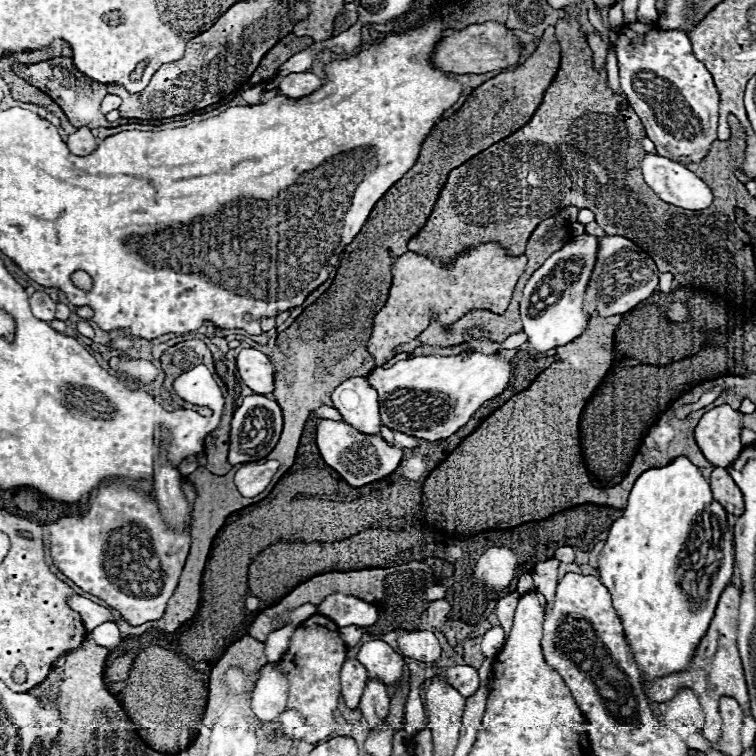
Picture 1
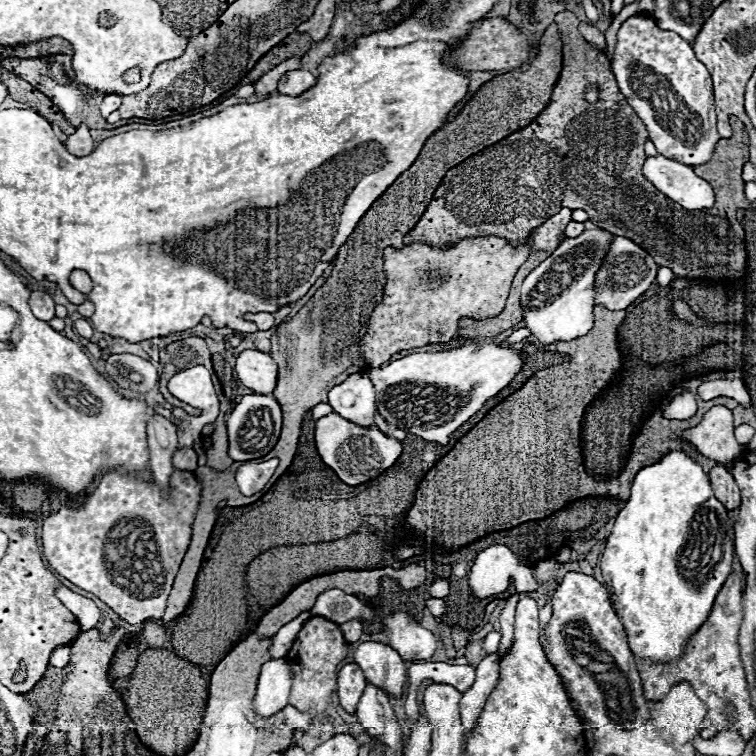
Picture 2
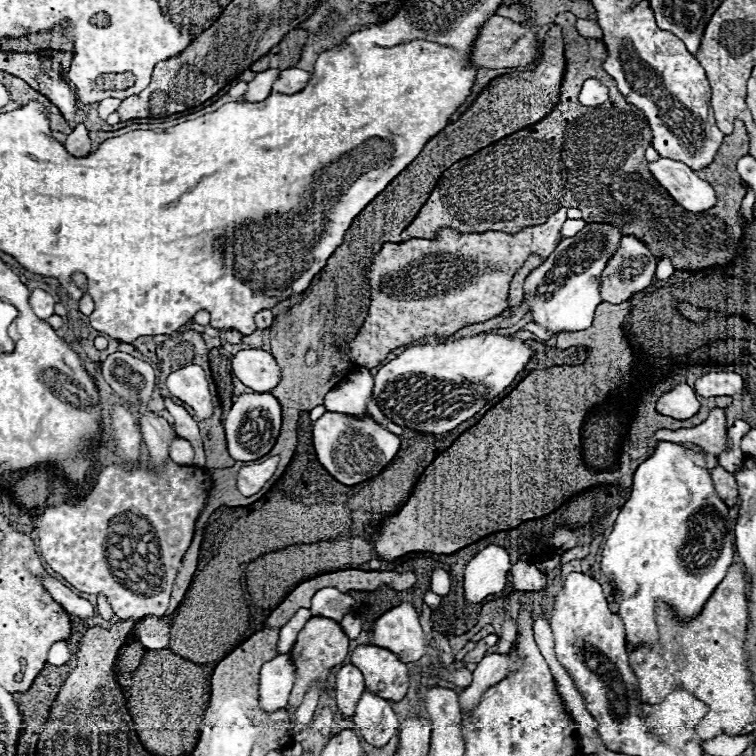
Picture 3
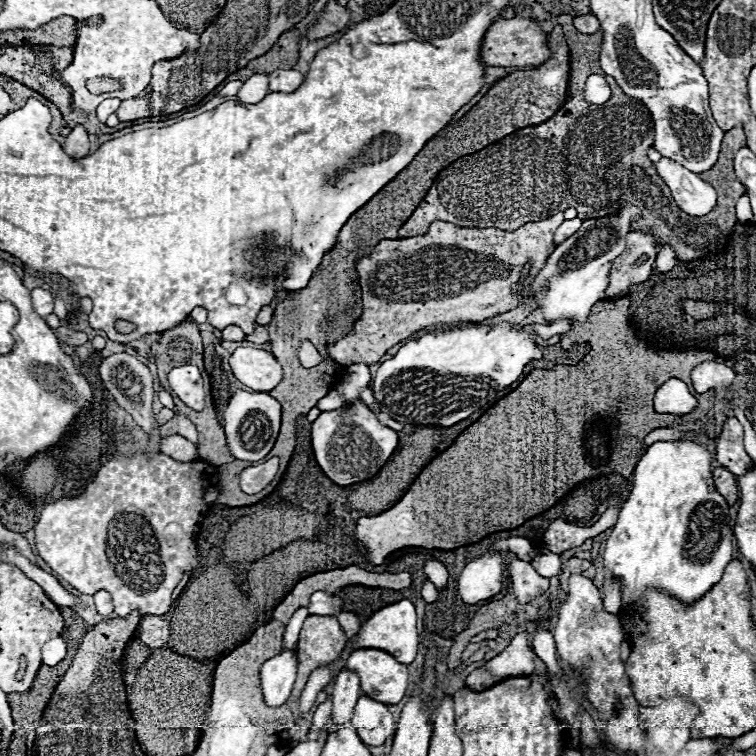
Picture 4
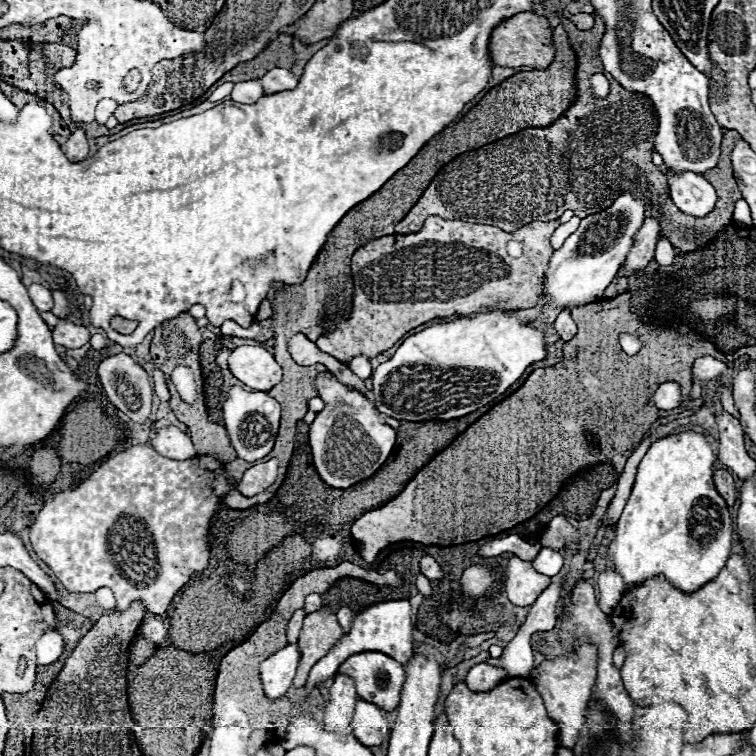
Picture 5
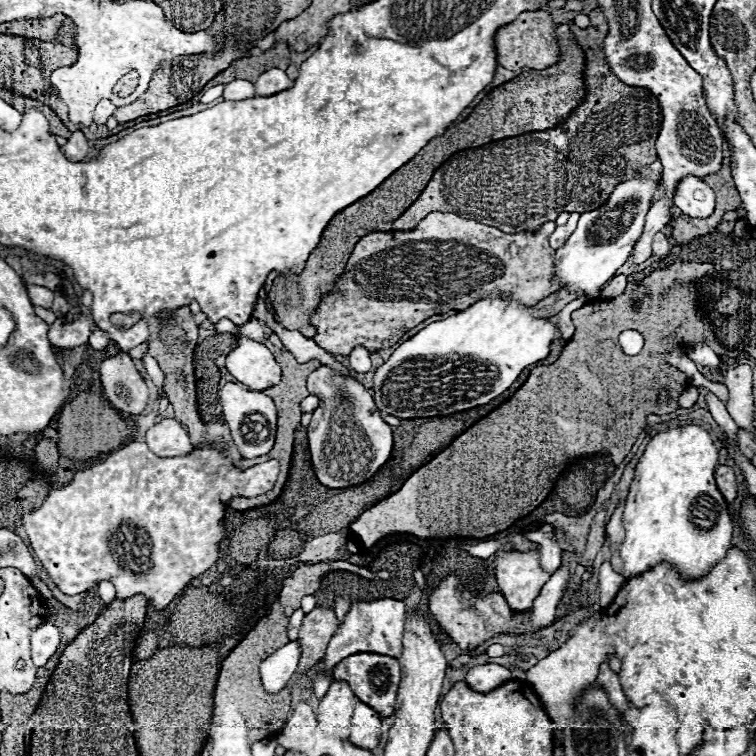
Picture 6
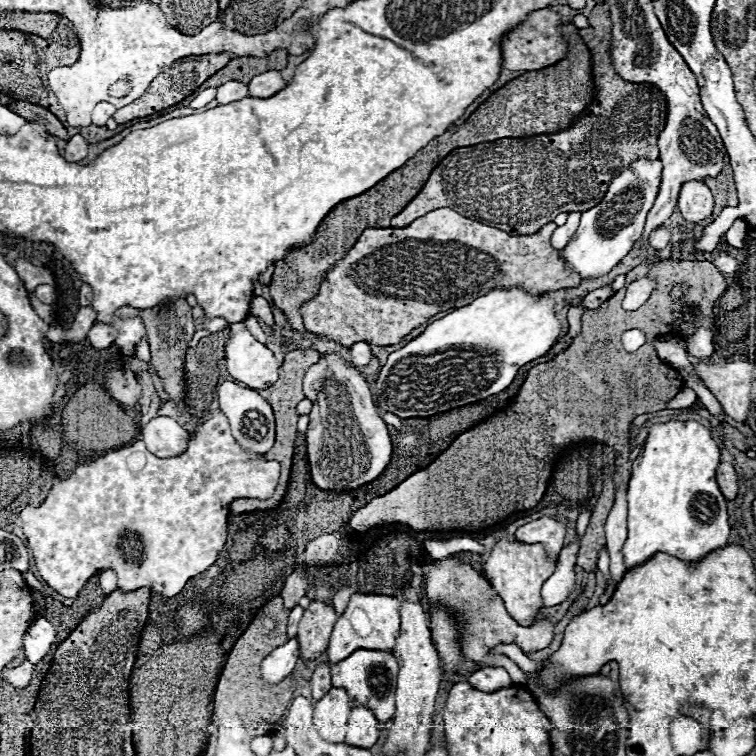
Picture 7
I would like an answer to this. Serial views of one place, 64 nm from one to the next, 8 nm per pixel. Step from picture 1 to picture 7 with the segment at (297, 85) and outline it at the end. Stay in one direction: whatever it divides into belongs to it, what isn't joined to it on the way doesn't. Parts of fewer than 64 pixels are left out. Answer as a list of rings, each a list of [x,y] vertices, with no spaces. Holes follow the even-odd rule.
[[[270,70],[270,72],[254,76],[248,82],[248,96],[250,98],[270,98],[276,92],[280,92],[282,88],[286,88],[286,82],[280,78],[280,74],[276,70]]]

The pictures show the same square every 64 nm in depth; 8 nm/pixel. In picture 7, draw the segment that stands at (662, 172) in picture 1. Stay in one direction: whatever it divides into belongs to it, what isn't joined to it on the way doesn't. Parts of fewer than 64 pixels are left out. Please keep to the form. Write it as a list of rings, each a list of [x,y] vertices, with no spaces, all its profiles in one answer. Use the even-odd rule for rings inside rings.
[[[690,180],[690,182],[682,184],[680,198],[678,198],[678,210],[682,212],[682,216],[688,224],[698,224],[698,222],[710,218],[712,208],[714,208],[714,198],[704,182]]]

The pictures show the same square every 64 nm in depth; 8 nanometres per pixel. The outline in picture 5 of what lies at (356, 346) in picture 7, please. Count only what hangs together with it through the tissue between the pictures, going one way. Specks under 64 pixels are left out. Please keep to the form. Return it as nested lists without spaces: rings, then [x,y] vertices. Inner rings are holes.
[[[356,356],[354,360],[350,360],[348,362],[348,368],[358,376],[358,378],[362,378],[362,380],[366,380],[370,374],[372,374],[372,366],[370,366],[370,360],[366,358],[366,356]]]

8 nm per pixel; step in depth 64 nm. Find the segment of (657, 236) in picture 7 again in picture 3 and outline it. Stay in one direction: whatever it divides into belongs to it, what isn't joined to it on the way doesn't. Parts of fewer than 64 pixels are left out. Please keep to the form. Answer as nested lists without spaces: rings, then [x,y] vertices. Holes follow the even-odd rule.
[[[660,258],[658,260],[658,266],[656,266],[656,276],[660,278],[660,280],[668,280],[670,276],[672,276],[672,272],[674,272],[674,266],[672,266],[672,262],[670,262],[670,258]]]

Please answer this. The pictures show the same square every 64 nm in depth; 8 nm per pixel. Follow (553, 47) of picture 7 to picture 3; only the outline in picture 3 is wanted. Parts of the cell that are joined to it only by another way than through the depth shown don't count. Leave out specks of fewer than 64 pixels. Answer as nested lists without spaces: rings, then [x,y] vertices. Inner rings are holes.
[[[492,16],[478,32],[478,38],[472,48],[472,64],[476,68],[516,68],[528,66],[530,62],[540,60],[542,46],[536,40],[536,32],[528,26],[512,22],[502,16]]]

